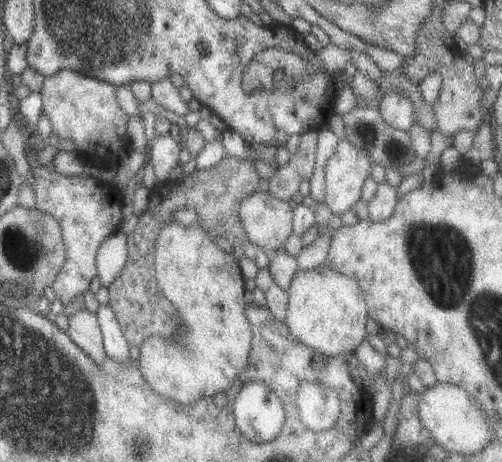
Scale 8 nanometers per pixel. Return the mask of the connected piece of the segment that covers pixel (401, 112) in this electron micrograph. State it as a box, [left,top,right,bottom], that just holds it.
[377,89,413,132]

